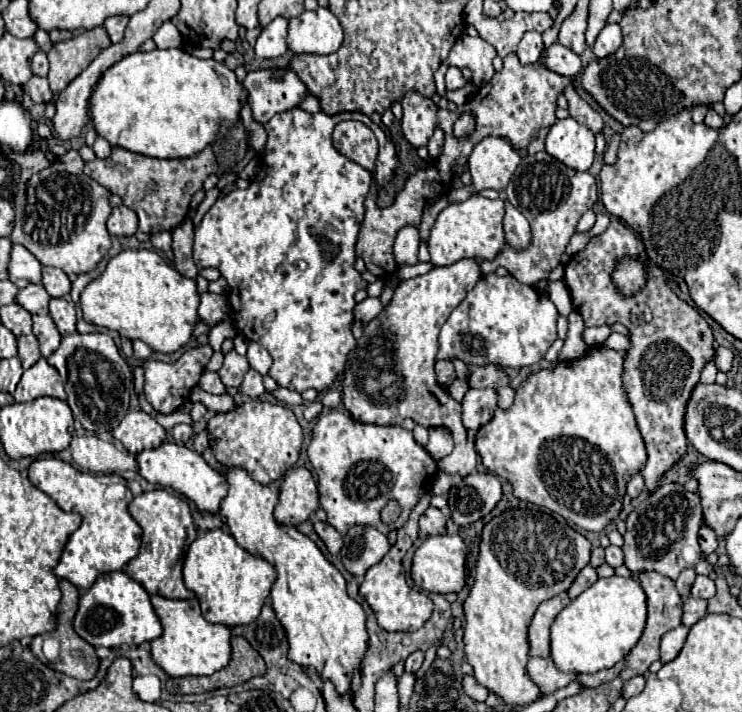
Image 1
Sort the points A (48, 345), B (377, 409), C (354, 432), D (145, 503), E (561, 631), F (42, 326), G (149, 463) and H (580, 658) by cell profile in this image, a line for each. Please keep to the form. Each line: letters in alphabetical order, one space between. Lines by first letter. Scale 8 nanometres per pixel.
A F
B
C
D
E H
G

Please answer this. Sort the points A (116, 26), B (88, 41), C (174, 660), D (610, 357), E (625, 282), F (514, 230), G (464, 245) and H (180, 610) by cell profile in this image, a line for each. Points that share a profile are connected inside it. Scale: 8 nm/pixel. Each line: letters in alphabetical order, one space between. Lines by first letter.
A
B
C H
D
E
F
G

